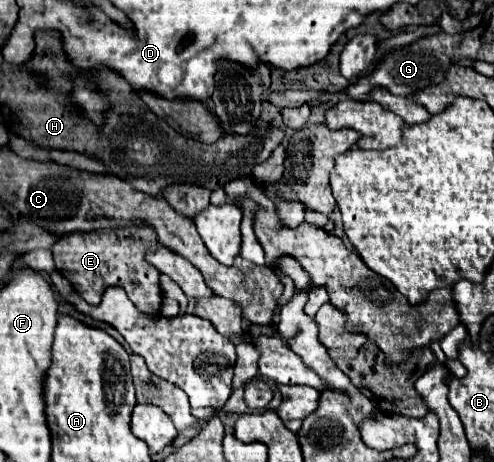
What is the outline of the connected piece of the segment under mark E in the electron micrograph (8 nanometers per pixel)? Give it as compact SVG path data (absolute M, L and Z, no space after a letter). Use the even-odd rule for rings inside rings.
M148 225L130 227L124 231L112 233L72 233L62 235L54 247L54 263L56 269L70 281L70 285L78 291L78 295L90 303L98 305L106 287L122 287L136 309L140 309L148 317L158 317L162 307L162 289L160 289L160 273L152 269L146 261L146 251L156 249L158 237L156 231Z

